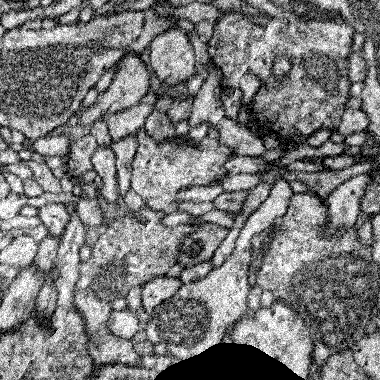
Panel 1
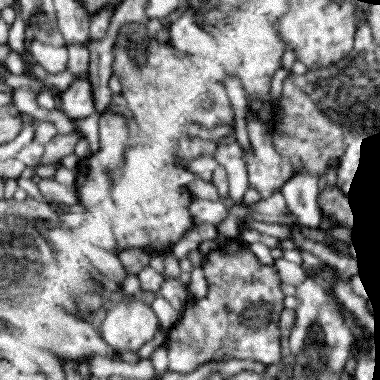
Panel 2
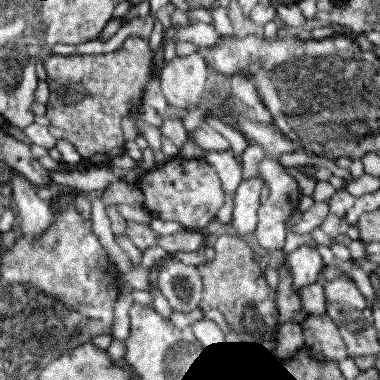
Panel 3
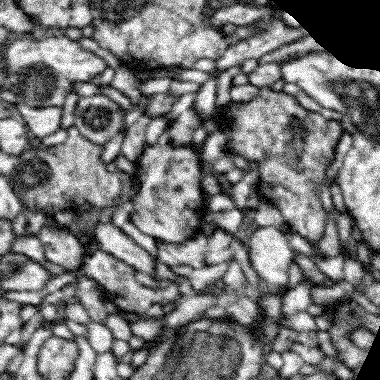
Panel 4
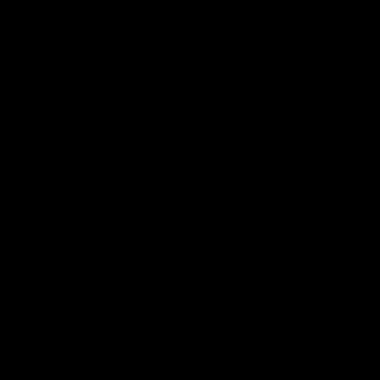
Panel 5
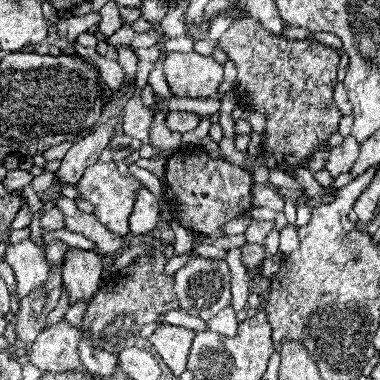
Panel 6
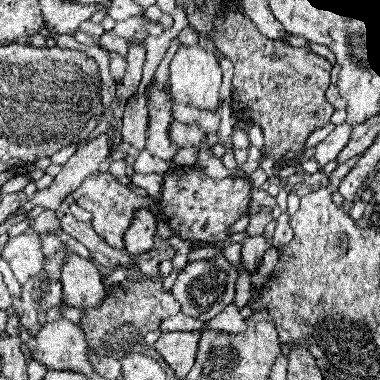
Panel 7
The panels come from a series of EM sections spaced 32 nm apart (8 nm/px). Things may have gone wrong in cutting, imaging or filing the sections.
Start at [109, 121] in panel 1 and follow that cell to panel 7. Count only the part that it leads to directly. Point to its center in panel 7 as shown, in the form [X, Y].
[183, 135]

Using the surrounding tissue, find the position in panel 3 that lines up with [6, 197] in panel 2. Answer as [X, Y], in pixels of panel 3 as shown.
[359, 156]

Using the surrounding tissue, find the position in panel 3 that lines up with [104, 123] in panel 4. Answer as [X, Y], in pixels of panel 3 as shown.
[184, 278]

